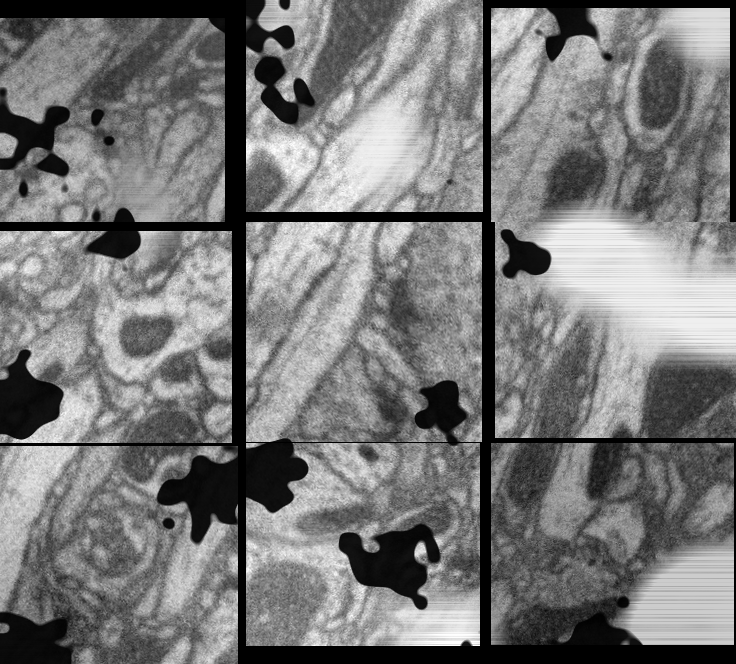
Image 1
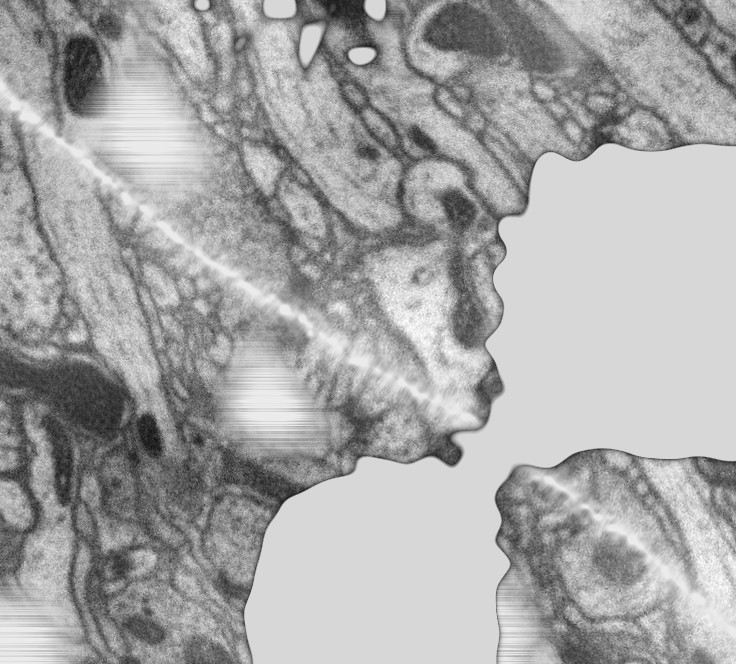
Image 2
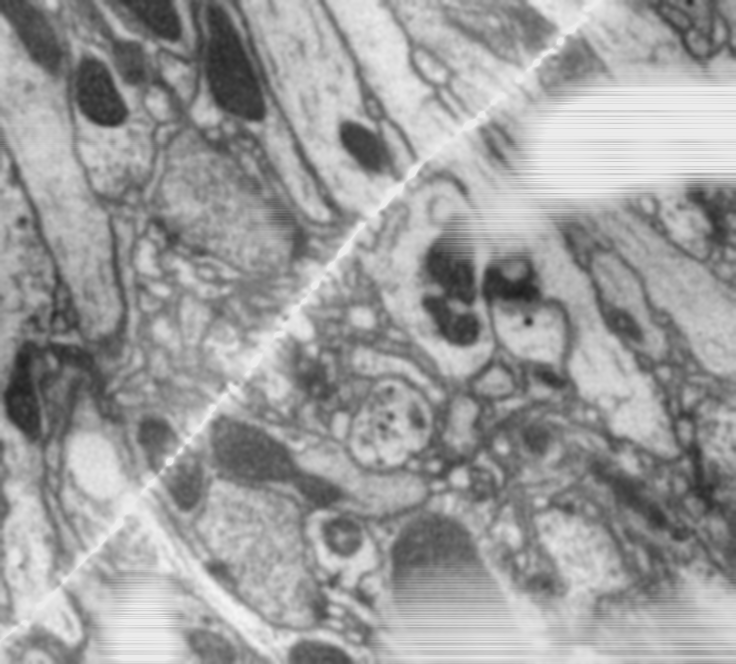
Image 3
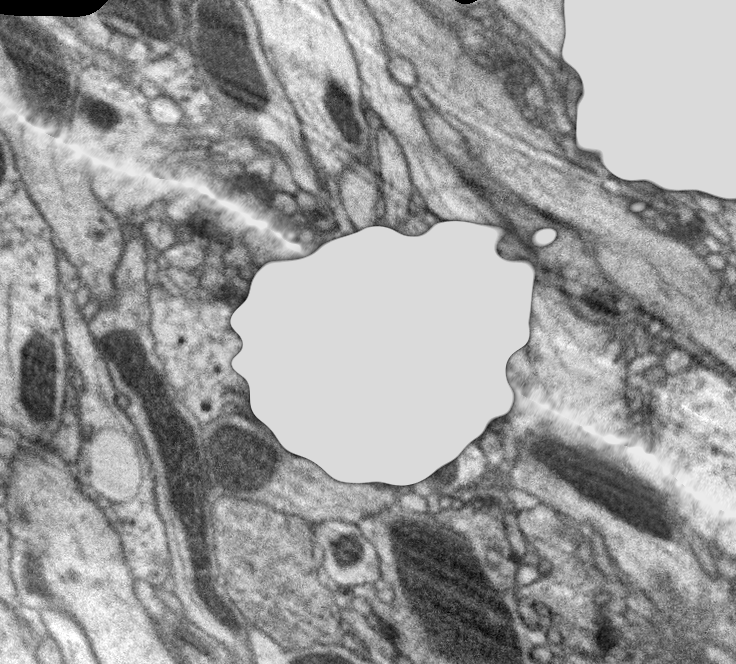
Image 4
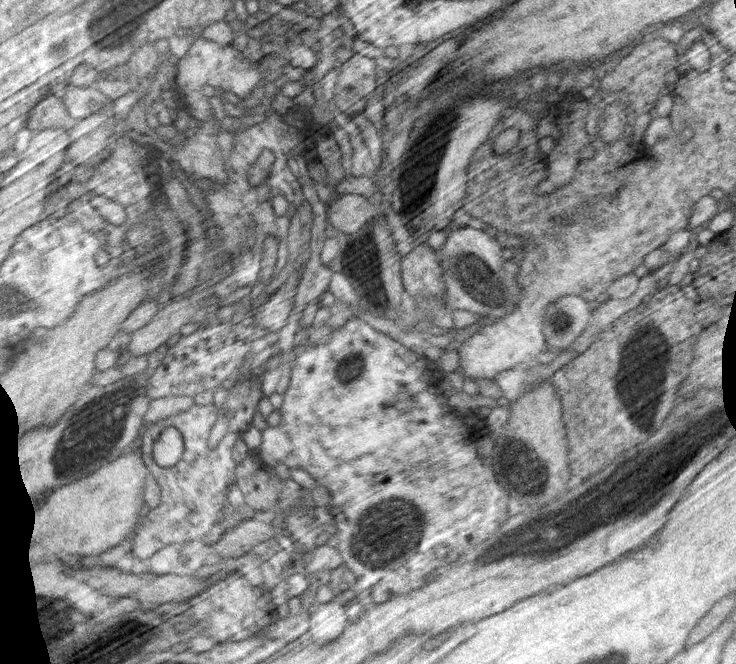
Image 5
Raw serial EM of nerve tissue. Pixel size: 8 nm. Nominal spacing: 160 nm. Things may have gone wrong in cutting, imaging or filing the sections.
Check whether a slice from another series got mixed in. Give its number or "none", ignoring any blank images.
none

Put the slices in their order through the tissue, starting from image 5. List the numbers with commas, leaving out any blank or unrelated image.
5, 4, 3, 2, 1

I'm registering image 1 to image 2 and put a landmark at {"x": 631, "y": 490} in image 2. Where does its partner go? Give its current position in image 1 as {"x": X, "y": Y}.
{"x": 76, "y": 487}

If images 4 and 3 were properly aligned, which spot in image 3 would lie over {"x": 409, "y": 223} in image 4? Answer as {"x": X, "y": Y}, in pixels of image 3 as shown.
{"x": 423, "y": 206}

